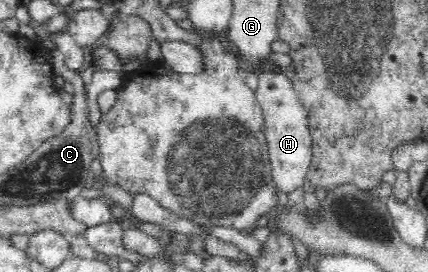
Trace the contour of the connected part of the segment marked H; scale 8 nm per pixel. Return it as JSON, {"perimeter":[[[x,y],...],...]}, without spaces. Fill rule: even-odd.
{"perimeter":[[[274,64],[263,75],[258,76],[257,97],[261,112],[264,116],[266,145],[270,163],[270,179],[280,198],[285,198],[293,190],[304,185],[304,179],[310,166],[310,146],[312,139],[309,129],[305,127],[305,109],[293,95],[293,87],[289,79],[278,73],[279,67]]]}

